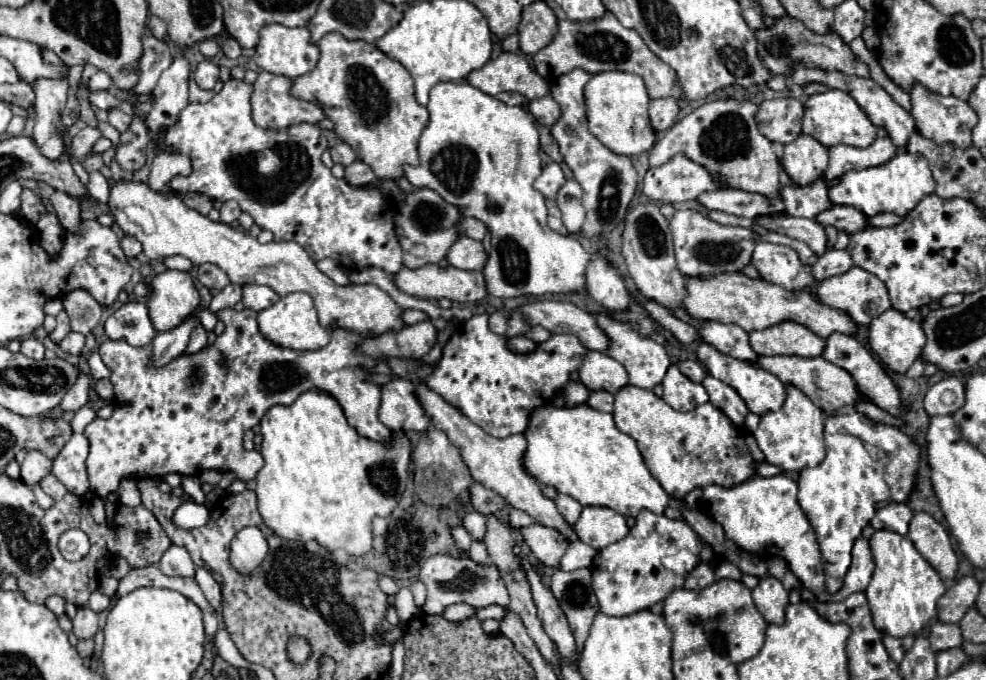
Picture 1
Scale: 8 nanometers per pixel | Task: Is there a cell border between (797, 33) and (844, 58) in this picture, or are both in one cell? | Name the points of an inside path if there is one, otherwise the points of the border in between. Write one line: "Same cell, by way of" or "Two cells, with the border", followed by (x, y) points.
Same cell, by way of (812, 49), (828, 53)

